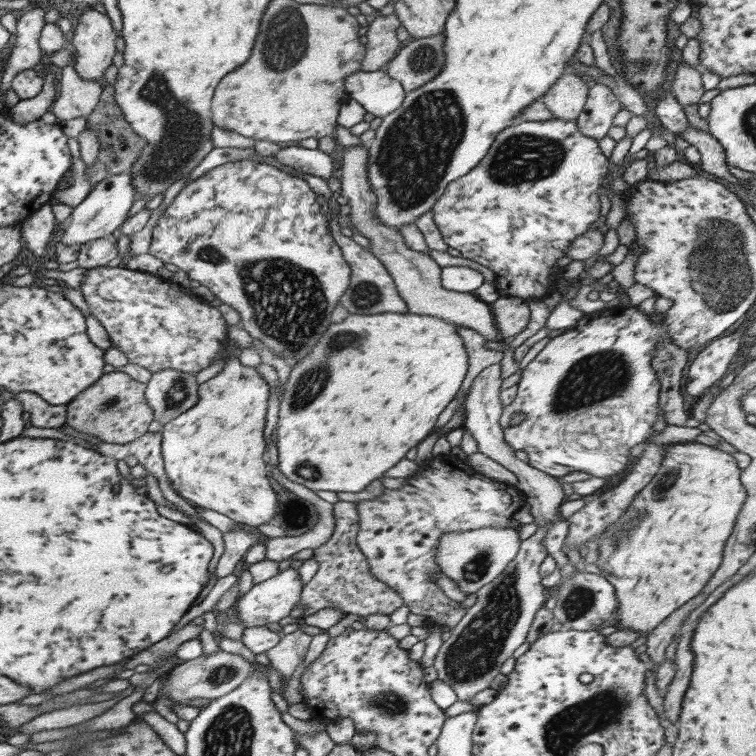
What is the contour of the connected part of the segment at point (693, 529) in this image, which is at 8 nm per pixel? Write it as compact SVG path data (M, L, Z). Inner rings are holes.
M689 441L685 443L674 443L666 446L663 451L663 460L660 471L654 478L632 499L630 510L624 511L624 514L616 520L614 526L608 527L602 535L599 536L599 556L595 562L604 577L606 577L614 587L616 600L618 600L618 610L615 611L616 624L620 628L628 628L634 632L639 632L641 636L648 636L655 630L661 622L664 622L674 611L684 607L688 600L692 600L700 594L703 587L708 584L712 575L717 571L723 559L723 550L734 528L736 517L744 504L746 498L745 488L740 482L742 469L736 465L736 459L727 452L717 449L715 446L704 445Z

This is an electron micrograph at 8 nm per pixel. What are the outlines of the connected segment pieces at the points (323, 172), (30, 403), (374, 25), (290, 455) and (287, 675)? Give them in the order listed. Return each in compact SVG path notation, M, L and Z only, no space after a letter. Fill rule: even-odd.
M296 143L294 146L280 149L272 157L275 157L284 166L291 166L298 172L312 174L312 176L318 176L324 180L332 178L332 172L334 172L332 158L318 148L308 149L300 147Z
M30 392L16 393L13 398L20 401L24 411L30 412L31 426L58 429L66 424L66 405L52 406L42 397Z
M397 14L388 16L378 15L369 24L366 38L366 54L362 61L360 71L372 72L382 68L386 62L391 61L392 57L399 51L400 41L397 37L397 28L401 26Z
M384 312L378 314L370 314L370 316L358 316L358 314L352 314L348 316L344 322L338 322L338 324L330 324L330 328L324 332L324 336L318 340L318 344L312 348L312 354L308 354L300 364L294 366L292 374L288 378L288 382L284 388L282 401L280 402L279 419L277 422L276 432L278 435L278 466L280 466L280 472L310 488L310 490L316 491L330 491L330 492L362 492L372 480L378 480L388 468L392 468L394 464L398 464L406 452L414 446L418 446L434 428L436 424L436 418L440 416L440 412L454 401L461 384L468 372L469 357L468 352L463 344L462 338L456 333L457 325L446 322L444 319L421 314L412 314L406 312L404 314L398 314L397 312Z
M297 629L292 633L285 634L266 652L272 666L283 676L283 686L281 686L280 694L284 694L294 670L306 656L312 637L304 633L302 629Z

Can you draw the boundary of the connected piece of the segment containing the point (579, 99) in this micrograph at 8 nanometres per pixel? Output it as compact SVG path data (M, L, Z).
M568 72L543 94L542 102L554 119L575 121L586 104L590 84L586 77Z

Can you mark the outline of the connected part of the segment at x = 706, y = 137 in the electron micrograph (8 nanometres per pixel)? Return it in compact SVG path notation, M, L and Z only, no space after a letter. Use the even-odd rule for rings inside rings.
M688 126L682 134L677 135L678 137L686 140L688 144L698 149L698 152L701 154L702 170L718 178L724 178L724 180L732 182L732 184L743 184L742 179L735 177L728 171L730 166L726 162L724 147L710 133L700 132L700 130Z

